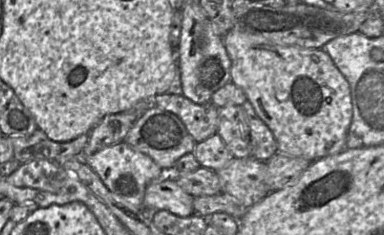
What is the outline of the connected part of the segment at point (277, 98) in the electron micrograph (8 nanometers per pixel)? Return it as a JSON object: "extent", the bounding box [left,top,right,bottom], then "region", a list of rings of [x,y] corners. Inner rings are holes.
{"extent":[222,29,353,162],"region":[[[236,29],[222,37],[231,60],[231,83],[241,88],[269,127],[278,152],[310,162],[345,150],[353,107],[348,81],[323,49],[279,46]]]}

